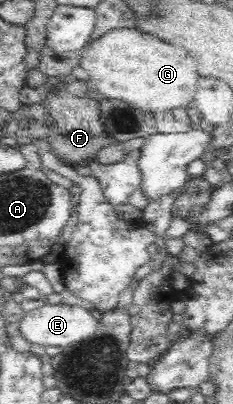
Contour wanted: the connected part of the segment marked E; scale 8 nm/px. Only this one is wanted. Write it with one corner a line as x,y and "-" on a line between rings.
46,303
44,306
33,309
29,312
23,312
18,318
18,334
20,338
30,344
30,346
74,346
78,341
89,337
98,326
98,322
93,318
90,312
79,306
68,306
60,303

